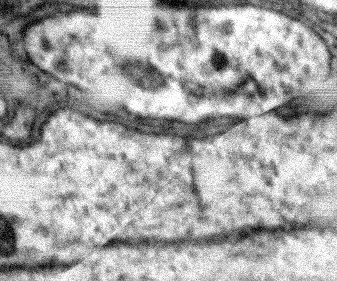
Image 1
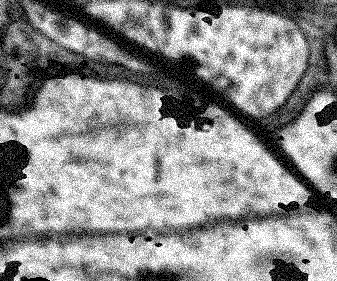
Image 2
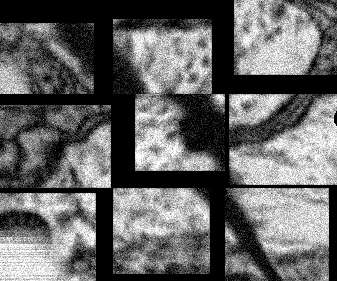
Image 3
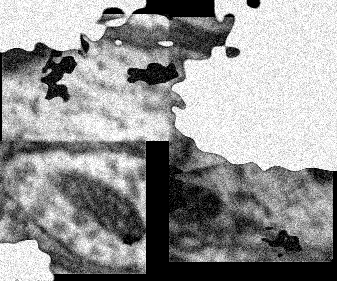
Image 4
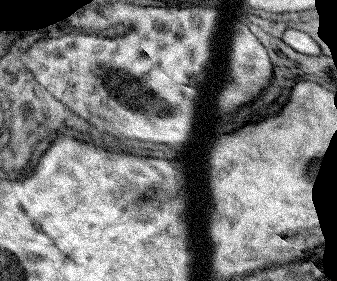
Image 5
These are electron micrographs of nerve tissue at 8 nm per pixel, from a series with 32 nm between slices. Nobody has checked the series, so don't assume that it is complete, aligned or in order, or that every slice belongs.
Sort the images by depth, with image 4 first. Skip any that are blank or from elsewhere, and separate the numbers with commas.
4, 3, 5, 2, 1

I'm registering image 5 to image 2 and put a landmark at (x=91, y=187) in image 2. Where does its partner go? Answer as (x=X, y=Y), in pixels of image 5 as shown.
(x=114, y=247)

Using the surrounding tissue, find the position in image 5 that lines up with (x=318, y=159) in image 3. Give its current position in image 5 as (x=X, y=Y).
(x=297, y=158)

